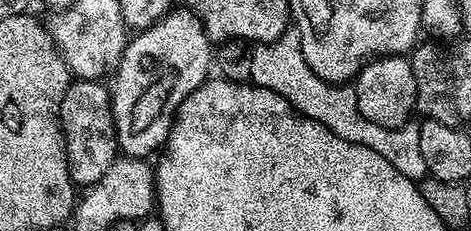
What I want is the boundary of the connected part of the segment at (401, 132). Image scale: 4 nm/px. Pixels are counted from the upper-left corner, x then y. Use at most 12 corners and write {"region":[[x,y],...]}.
{"region":[[288,26],[256,43],[250,83],[281,94],[345,142],[369,146],[405,178],[427,176],[419,124],[377,126],[354,87],[305,62]]}

